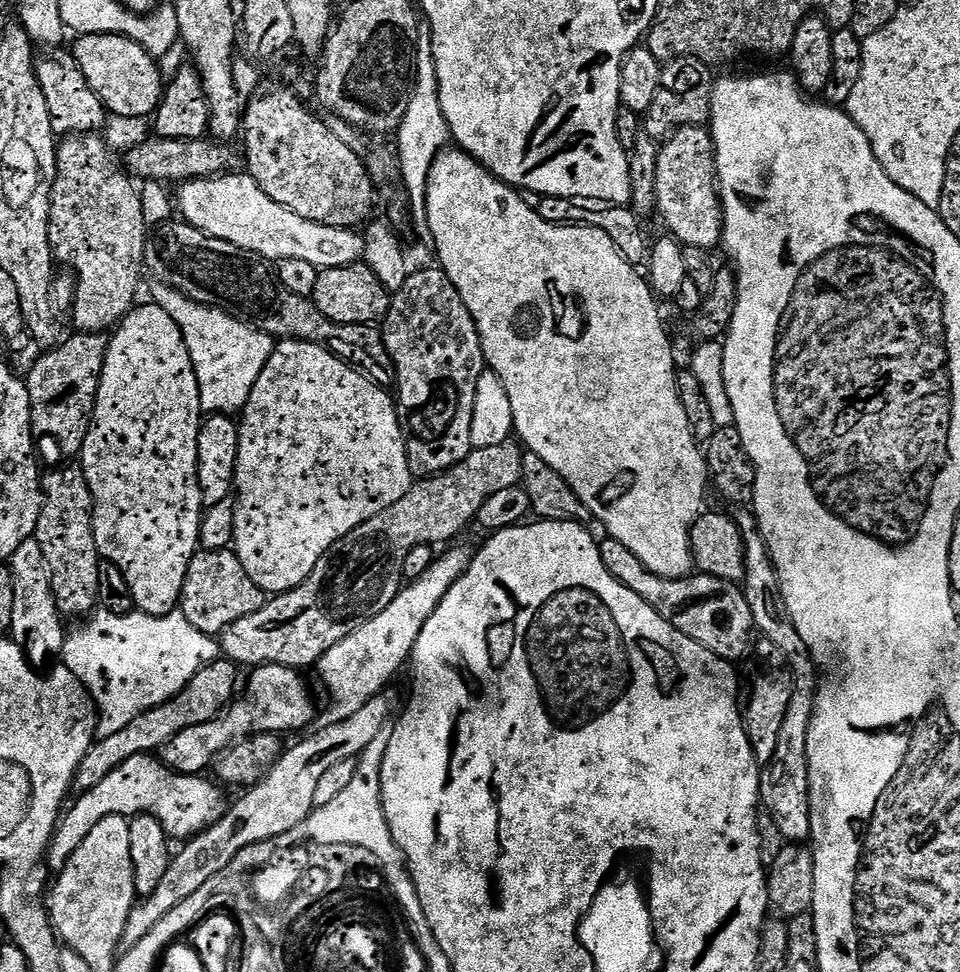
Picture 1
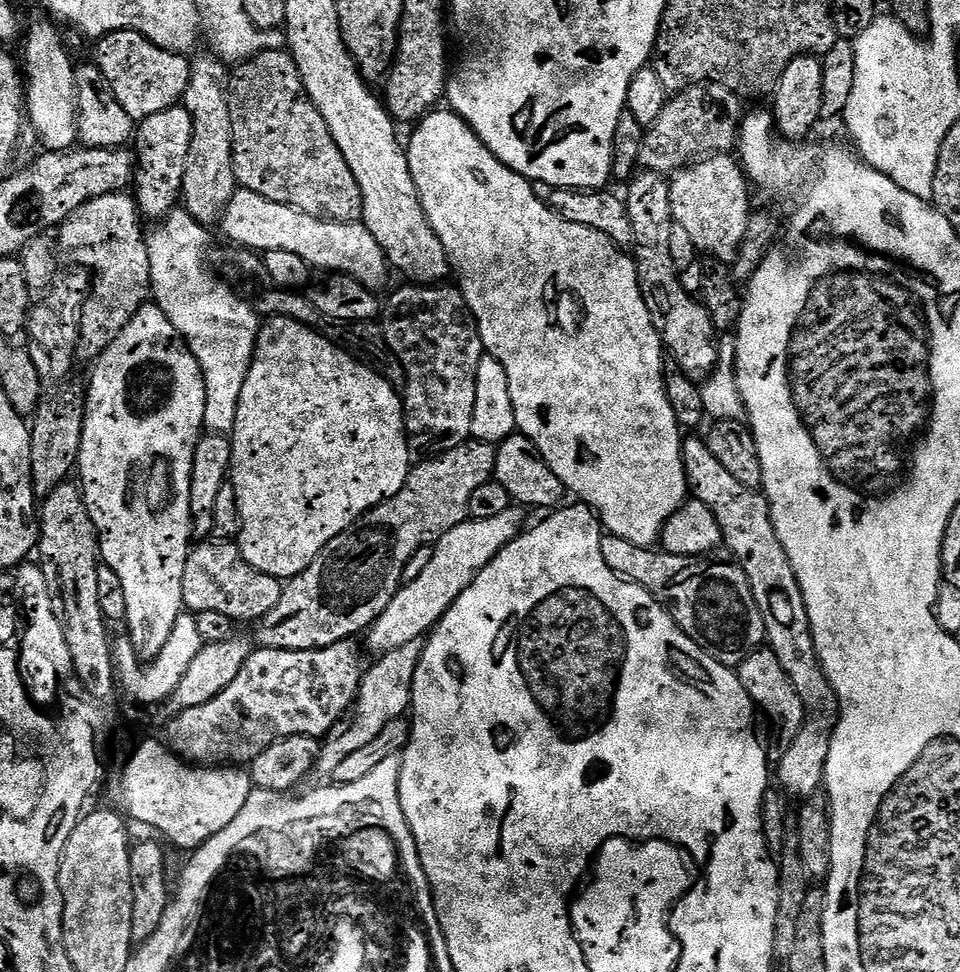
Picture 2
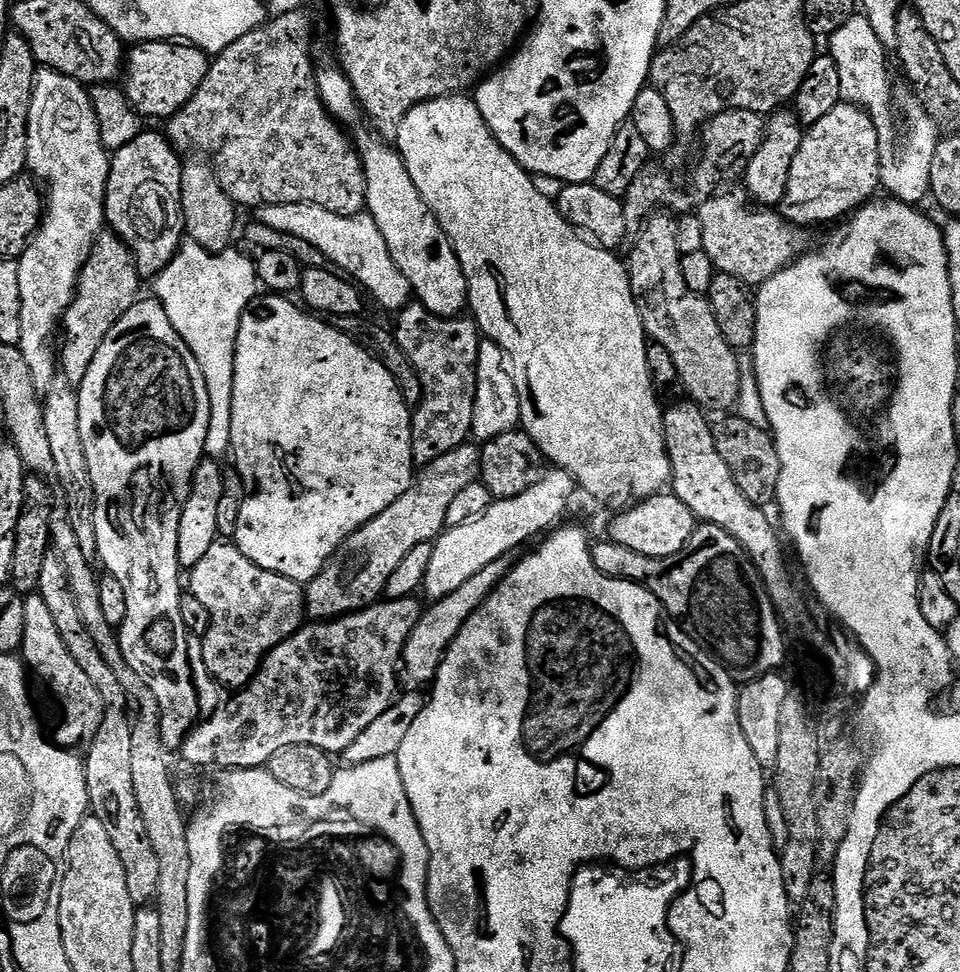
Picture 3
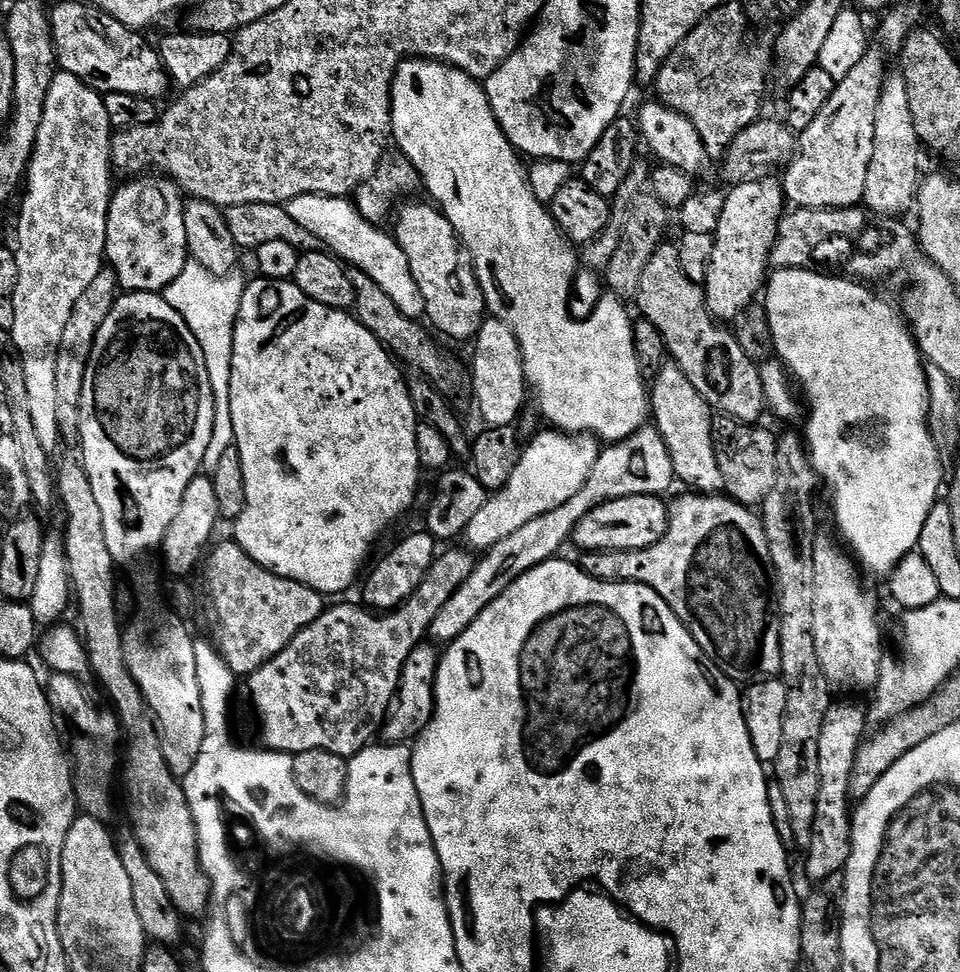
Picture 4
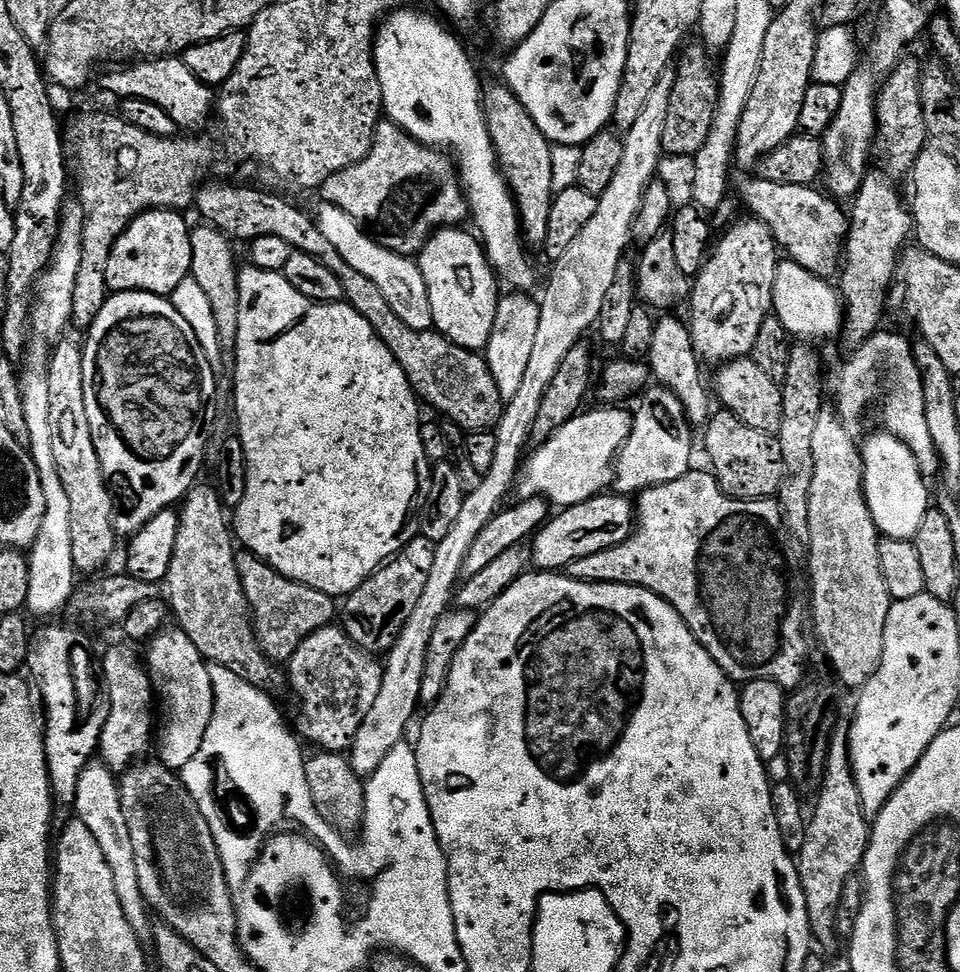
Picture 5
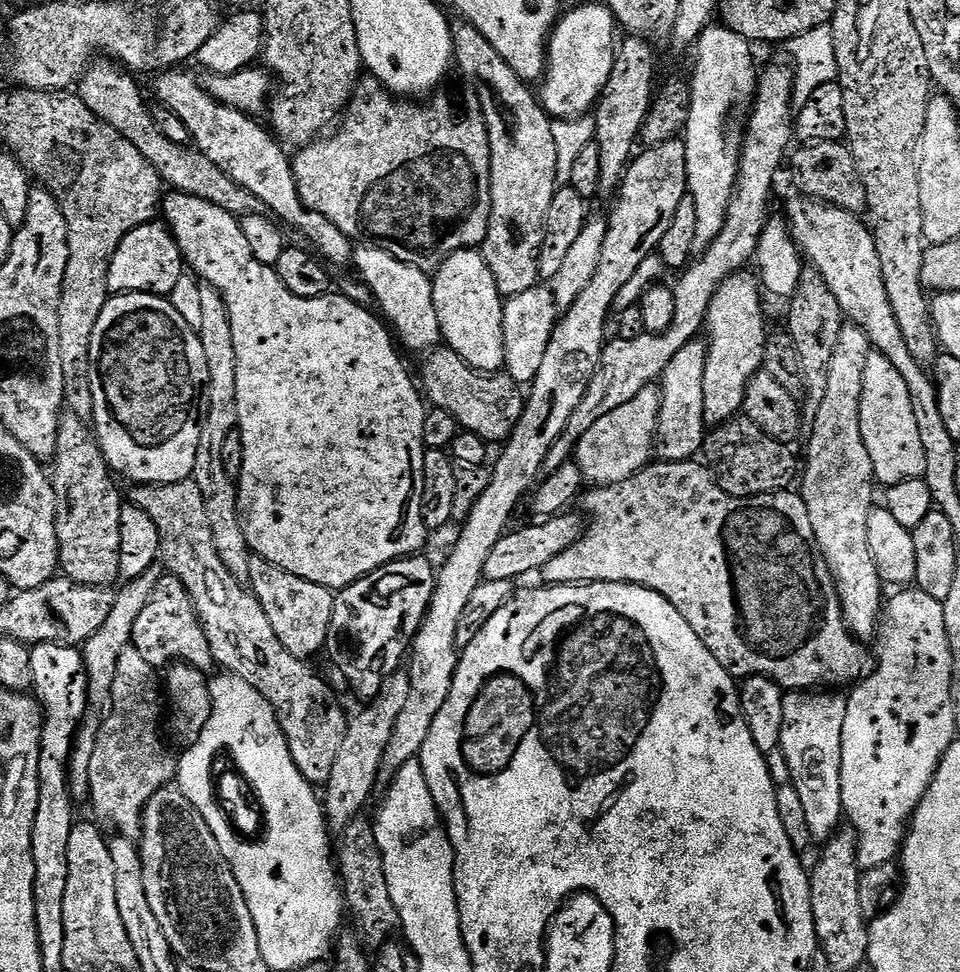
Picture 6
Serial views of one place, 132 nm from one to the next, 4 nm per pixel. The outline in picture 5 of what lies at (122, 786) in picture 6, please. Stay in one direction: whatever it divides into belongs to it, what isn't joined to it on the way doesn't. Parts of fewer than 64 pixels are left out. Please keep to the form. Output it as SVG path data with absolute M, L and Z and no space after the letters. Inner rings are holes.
M128 642L116 644L104 656L102 676L108 708L104 718L104 729L100 735L98 756L116 774L123 774L133 764L143 761L154 744L154 689L148 676L145 661ZM132 647L132 648L131 648ZM108 687L108 692L107 688Z

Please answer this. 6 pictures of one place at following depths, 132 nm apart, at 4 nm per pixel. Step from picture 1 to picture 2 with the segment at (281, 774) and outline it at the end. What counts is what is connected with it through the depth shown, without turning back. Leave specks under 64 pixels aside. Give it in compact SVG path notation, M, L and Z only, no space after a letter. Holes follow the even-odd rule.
M415 640L406 642L406 646L398 646L394 650L383 653L377 659L380 660L377 664L367 665L360 683L360 694L354 705L354 715L351 717L352 725L349 728L341 727L319 745L314 761L317 773L320 771L324 778L331 777L334 766L338 766L338 762L343 762L349 754L354 754L354 750L362 750L362 746L370 746L370 742L374 742L374 738L378 738L378 734L382 734L382 730L390 726L390 722L401 719L411 709L412 683L423 653L423 643Z

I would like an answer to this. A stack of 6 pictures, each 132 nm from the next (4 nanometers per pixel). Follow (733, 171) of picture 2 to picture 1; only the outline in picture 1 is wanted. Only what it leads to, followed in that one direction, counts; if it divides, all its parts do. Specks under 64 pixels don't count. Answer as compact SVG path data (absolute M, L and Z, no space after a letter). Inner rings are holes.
M686 124L682 128L676 129L675 132L671 133L659 145L659 152L657 154L657 194L655 202L655 211L660 212L660 216L664 219L664 224L667 231L671 234L679 244L683 244L685 248L706 248L709 250L715 249L721 243L722 237L724 235L724 212L720 208L720 198L718 195L718 189L716 186L716 157L712 150L712 134L707 127L698 124Z

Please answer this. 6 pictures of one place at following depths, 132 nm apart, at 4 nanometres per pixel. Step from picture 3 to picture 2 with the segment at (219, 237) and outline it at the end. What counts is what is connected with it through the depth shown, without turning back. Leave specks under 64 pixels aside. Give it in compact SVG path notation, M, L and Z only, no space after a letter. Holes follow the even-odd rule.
M215 54L191 61L190 82L182 106L192 115L190 154L186 154L186 174L182 178L182 207L205 226L219 225L230 198L238 191L232 161L232 119L228 106L229 69Z

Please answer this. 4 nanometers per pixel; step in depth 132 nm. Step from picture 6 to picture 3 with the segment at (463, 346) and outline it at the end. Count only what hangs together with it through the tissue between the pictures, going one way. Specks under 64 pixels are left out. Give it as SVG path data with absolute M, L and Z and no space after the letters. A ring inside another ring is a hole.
M365 126L354 132L356 151L364 167L366 178L367 215L382 230L394 266L406 274L415 299L439 316L459 316L468 308L468 283L458 262L458 254L450 238L442 230L430 206L418 194L414 178L404 165L404 159L379 132Z

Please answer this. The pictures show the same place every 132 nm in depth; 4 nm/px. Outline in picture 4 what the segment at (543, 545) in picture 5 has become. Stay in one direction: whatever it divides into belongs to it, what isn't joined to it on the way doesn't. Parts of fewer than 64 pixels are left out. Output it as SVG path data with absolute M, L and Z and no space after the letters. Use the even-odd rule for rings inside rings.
M627 496L606 502L572 531L571 543L577 544L581 553L590 552L633 552L639 548L649 548L664 537L668 529L668 504L660 496Z

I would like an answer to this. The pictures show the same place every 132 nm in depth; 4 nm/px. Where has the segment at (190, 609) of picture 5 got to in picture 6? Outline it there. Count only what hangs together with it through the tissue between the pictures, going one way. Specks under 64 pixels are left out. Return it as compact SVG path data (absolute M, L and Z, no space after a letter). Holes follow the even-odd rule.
M179 480L173 484L143 484L131 489L131 503L150 514L150 522L158 526L160 539L160 560L167 575L176 576L186 586L192 599L194 610L200 619L202 630L206 634L206 642L210 642L213 661L220 664L225 673L242 678L258 690L276 711L276 721L280 723L282 734L288 743L290 758L294 758L294 766L313 786L327 785L330 773L334 771L334 762L338 758L338 750L342 746L342 738L348 729L349 717L338 705L332 704L332 692L328 684L305 661L294 658L282 642L278 642L278 634L270 626L266 618L266 610L258 602L251 591L222 566L222 558L218 558L218 550L214 550L214 534L210 530L210 518L206 518L206 502L202 502L202 490L198 490L195 480Z

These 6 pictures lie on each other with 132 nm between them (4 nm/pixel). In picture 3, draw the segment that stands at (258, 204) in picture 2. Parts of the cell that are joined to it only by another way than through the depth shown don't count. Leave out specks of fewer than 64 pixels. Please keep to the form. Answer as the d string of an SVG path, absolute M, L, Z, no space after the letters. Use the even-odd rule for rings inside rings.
M266 204L259 209L258 220L294 238L306 238L310 246L318 246L325 261L331 262L343 275L355 281L371 299L373 296L391 314L399 314L413 299L414 293L406 274L394 266L386 238L382 238L382 230L378 230L371 216L339 216L313 204Z

